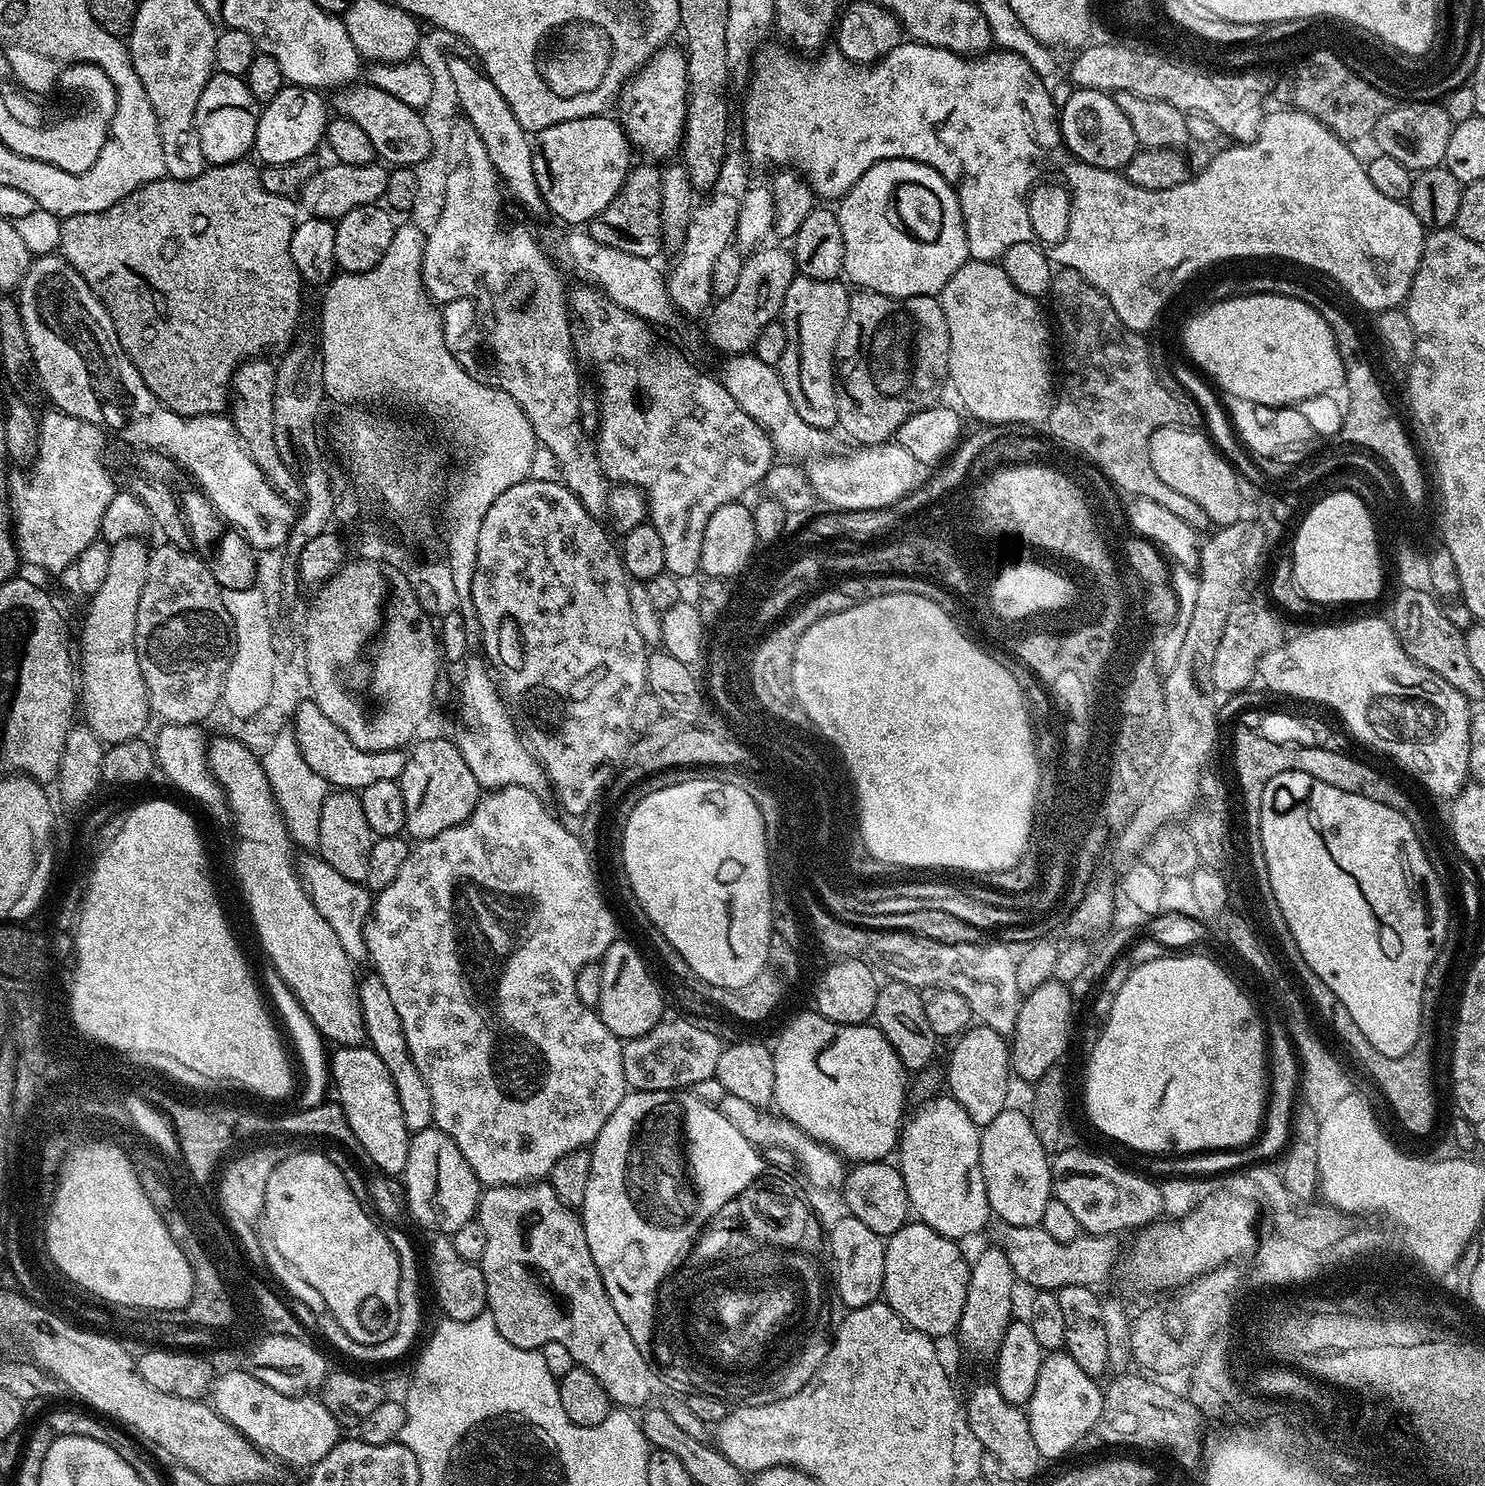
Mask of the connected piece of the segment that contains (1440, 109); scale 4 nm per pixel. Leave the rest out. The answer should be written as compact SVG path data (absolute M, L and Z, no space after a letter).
M1412 102L1394 107L1378 118L1374 141L1379 151L1396 158L1413 172L1439 167L1445 158L1447 143L1452 133L1453 122L1441 103Z

